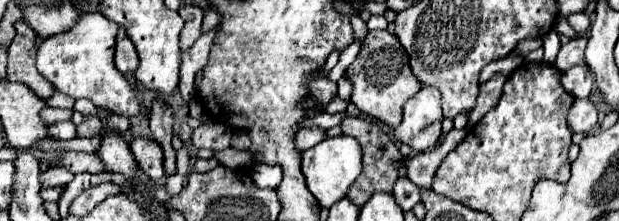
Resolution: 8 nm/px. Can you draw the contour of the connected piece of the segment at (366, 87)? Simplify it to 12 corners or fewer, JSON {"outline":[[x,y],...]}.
{"outline":[[366,34],[346,70],[360,112],[394,128],[422,84],[400,40]]}

